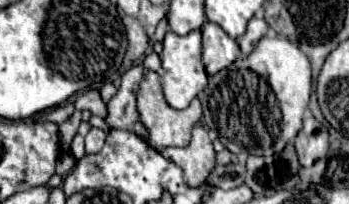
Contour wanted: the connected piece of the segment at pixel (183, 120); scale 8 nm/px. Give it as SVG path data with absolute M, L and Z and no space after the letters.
M147 71L143 81L141 81L141 87L139 87L139 93L137 93L137 109L139 109L139 121L147 127L147 143L151 147L155 147L157 151L163 151L171 145L175 147L185 147L191 139L191 129L193 125L201 119L201 103L199 99L193 99L191 105L183 111L177 111L173 107L167 105L165 97L163 97L163 91L161 91L161 81L159 81L159 75L155 71Z

